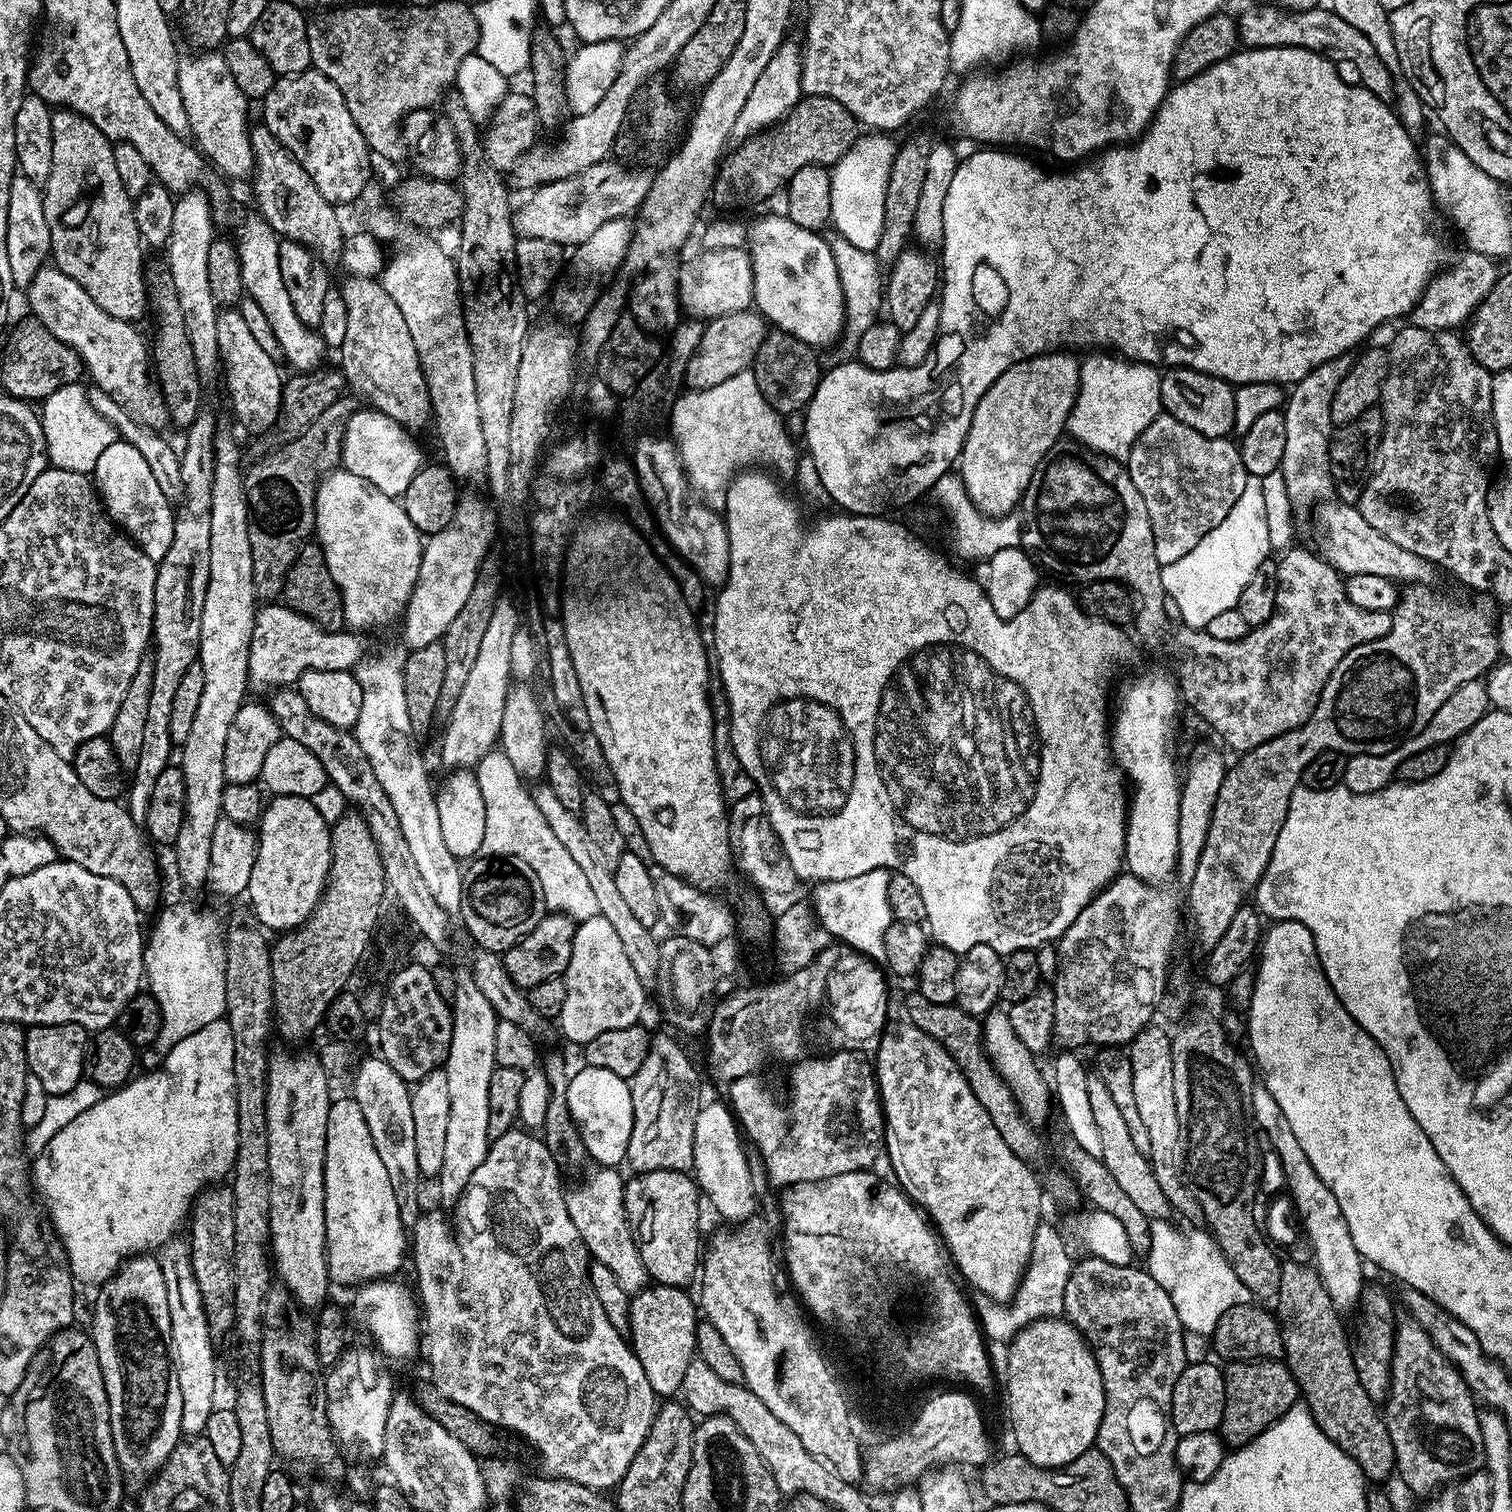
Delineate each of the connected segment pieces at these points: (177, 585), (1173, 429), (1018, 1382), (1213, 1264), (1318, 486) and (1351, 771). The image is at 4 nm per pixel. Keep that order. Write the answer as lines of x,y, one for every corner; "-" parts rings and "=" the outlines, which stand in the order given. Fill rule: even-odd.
201,414
186,430
188,441
180,456
180,469
184,483
184,499
175,513
174,539
166,558
156,565
154,586
154,614
152,615
152,640
156,656
152,660
154,682
150,686
150,707
146,713
146,731
142,737
142,751
138,766
130,773
130,787
126,792
126,807
133,820
143,822
150,806
150,793
158,774
170,766
174,745
170,734
170,710
174,694
182,683
182,674
197,663
200,654
202,612
206,602
206,586
210,582
210,498
214,482
216,449
212,436
212,420
-
173,751
173,752
172,752
-
132,788
132,789
131,789
-
128,796
128,800
127,800
=
1161,414
1146,426
1126,457
1130,478
1134,486
1138,486
1138,494
1142,494
1142,502
1146,502
1146,514
1154,530
1154,554
1158,554
1158,562
1162,566
1178,562
1178,558
1190,554
1190,550
1194,550
1194,546
1198,546
1198,542
1202,542
1202,538
1206,538
1206,534
1213,532
1226,514
1230,514
1234,502
1242,498
1248,472
1243,468
1239,447
1230,441
1223,436
1210,438
1206,434
1198,434
1198,430
1190,430
1186,422
=
1045,1319
1026,1325
1007,1345
1008,1349
1008,1416
1016,1435
1019,1455
1040,1468
1055,1470
1073,1464
1096,1443
1104,1417
1106,1394
1093,1349
1083,1333
1067,1319
=
1168,1220
1151,1221
1146,1269
1170,1296
1185,1333
1208,1338
1226,1310
1235,1304
1249,1303
1250,1297
1246,1286
1238,1282
1238,1274
1234,1274
1224,1251
1204,1232
1179,1232
=
1351,353
1331,359
1300,379
1287,395
1282,412
1286,424
1286,447
1279,470
1283,473
1288,496
1297,509
1314,502
1325,503
1335,495
1336,480
1330,461
1330,442
1335,427
1332,402
1338,386
1352,369
1353,363
=
1483,679
1466,682
1466,686
1458,686
1458,690
1454,690
1454,694
1450,694
1450,698
1446,698
1446,702
1442,702
1442,706
1438,706
1434,718
1430,718
1430,722
1426,722
1424,729
1402,746
1398,746
1386,754
1358,754
1347,757
1346,774
1342,786
1354,794
1374,794
1378,790
1387,788
1389,784
1393,783
1394,777
1399,773
1400,764
1406,762
1406,758
1410,758
1422,750
1430,750
1430,746
1451,745
1459,740
1462,734
1466,734
1466,730
1470,730
1470,726
1474,726
1474,722
1482,719
1489,710
1488,685

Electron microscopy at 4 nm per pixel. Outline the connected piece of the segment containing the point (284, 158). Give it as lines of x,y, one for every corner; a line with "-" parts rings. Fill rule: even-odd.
263,126
253,127
252,153
256,155
254,171
256,171
256,204
259,215
276,231
277,237
294,240
304,244
315,252
321,260
331,262
344,250
346,232
340,229
340,216
337,209
322,194
318,194
318,186
302,170
302,166

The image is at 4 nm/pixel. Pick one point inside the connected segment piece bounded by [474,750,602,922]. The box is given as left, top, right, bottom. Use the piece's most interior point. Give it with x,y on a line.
515,826

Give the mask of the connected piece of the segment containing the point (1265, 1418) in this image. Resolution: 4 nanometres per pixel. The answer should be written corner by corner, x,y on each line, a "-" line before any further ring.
1283,1359
1278,1360
1233,1360
1223,1369
1224,1385
1226,1386
1226,1406
1223,1420
1218,1432
1225,1447
1231,1451
1244,1448
1260,1433
1264,1433
1290,1406
1301,1399
1301,1390
1296,1383
1295,1375

